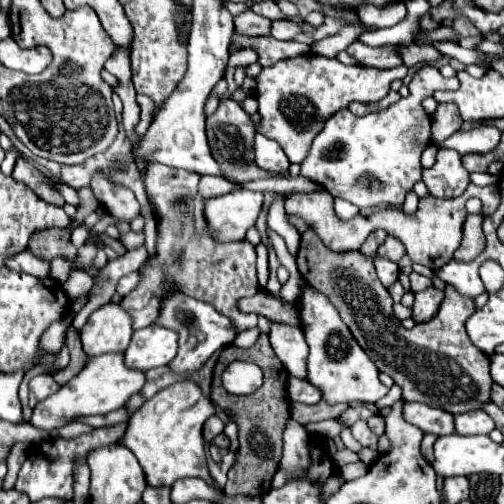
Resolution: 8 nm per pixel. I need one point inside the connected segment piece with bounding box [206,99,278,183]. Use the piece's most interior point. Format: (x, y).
(230, 131)

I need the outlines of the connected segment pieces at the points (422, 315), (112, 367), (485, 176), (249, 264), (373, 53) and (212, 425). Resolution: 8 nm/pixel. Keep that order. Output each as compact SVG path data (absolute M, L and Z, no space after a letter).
M430 287L426 291L416 293L414 297L416 297L416 301L414 301L414 307L412 307L412 317L414 317L416 323L422 323L422 321L432 319L438 313L438 307L444 299L444 291Z
M106 353L106 355L98 355L92 357L88 361L88 365L74 377L70 379L66 385L62 385L56 393L52 393L50 397L46 397L44 401L40 401L34 411L32 411L32 419L30 425L40 427L42 431L56 431L64 425L74 423L80 417L90 417L90 415L106 415L114 409L120 409L126 405L126 401L138 393L144 385L146 377L142 371L136 369L128 369L124 365L124 355L122 353Z
M472 173L472 175L470 175L470 181L472 181L474 185L478 185L478 187L486 187L486 185L496 183L498 177L496 177L496 175L490 175L490 173Z
M150 163L146 171L146 193L148 199L156 205L160 217L158 253L152 261L152 267L144 269L142 283L120 301L120 305L132 317L134 331L152 325L152 321L158 317L164 273L170 275L176 287L186 295L204 303L212 303L216 311L220 311L234 323L238 333L256 327L256 315L242 313L236 305L238 299L258 293L255 247L248 241L218 245L214 243L214 239L210 239L206 219L202 215L204 199L196 193L198 179L200 175L194 175L194 171L180 171L162 163Z
M354 41L352 45L346 47L346 53L352 55L358 63L366 67L378 67L378 69L388 69L396 67L402 63L402 59L396 55L394 45L384 45L384 47L368 47L360 41Z
M212 415L206 423L204 423L204 441L206 443L210 443L210 439L214 439L216 435L220 435L222 433L222 429L224 429L224 423L216 417L216 415Z

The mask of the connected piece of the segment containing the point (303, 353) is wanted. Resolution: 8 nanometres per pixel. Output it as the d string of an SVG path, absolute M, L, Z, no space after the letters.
M270 321L270 343L278 359L284 363L284 367L300 377L306 379L306 359L308 359L308 345L302 335L302 329L296 325Z

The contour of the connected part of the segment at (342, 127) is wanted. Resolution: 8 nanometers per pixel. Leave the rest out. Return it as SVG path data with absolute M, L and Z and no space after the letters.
M422 65L410 81L408 99L364 117L356 117L348 109L338 111L314 137L300 173L324 185L334 197L342 197L360 209L376 205L400 207L406 191L421 180L421 155L432 143L430 117L422 109L422 99L436 89L452 89L452 85L460 85L456 75L446 79L434 65Z

